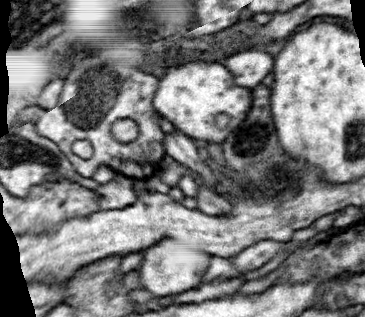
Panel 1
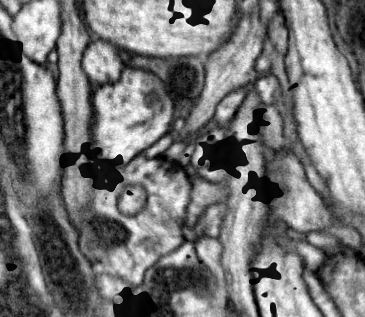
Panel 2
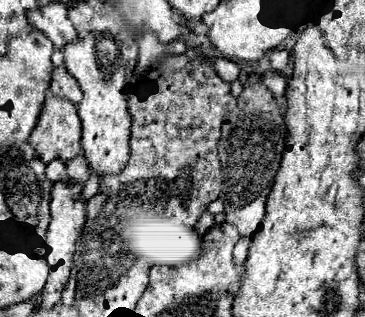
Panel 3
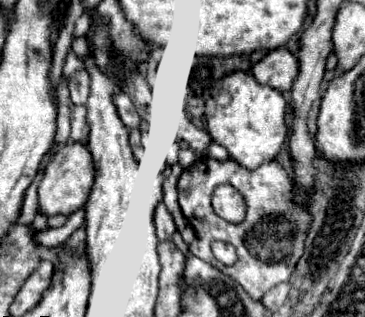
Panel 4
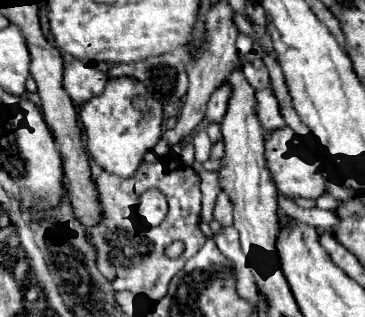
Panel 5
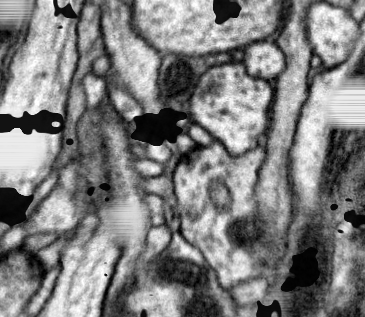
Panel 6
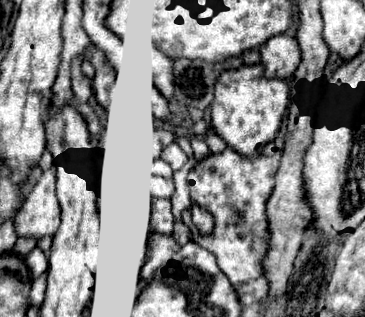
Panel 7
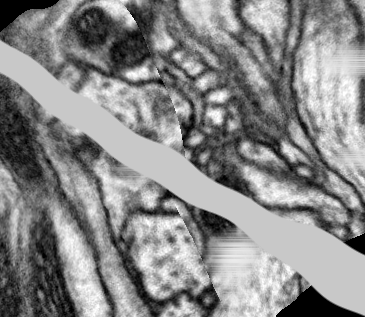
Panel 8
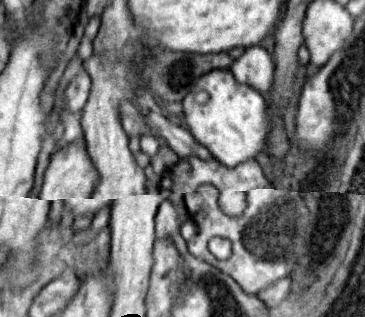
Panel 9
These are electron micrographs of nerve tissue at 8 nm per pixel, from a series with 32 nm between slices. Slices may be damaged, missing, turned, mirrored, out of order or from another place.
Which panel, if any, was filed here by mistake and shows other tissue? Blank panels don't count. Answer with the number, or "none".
3

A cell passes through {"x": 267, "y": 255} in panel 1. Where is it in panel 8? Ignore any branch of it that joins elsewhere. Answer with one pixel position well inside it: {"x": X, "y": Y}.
{"x": 292, "y": 155}

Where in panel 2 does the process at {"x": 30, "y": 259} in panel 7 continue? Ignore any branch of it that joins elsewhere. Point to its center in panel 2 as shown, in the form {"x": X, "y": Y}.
{"x": 314, "y": 259}

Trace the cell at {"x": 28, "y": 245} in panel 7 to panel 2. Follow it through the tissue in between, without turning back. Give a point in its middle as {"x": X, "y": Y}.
{"x": 321, "y": 240}

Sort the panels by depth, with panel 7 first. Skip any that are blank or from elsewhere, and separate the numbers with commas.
7, 8, 6, 2, 5, 4, 9, 1

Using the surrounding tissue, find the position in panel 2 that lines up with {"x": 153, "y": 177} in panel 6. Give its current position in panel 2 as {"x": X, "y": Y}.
{"x": 217, "y": 183}

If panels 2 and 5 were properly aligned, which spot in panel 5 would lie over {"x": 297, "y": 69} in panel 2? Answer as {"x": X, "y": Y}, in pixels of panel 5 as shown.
{"x": 280, "y": 46}

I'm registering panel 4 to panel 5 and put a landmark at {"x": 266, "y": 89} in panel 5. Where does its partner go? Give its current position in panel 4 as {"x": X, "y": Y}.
{"x": 77, "y": 104}

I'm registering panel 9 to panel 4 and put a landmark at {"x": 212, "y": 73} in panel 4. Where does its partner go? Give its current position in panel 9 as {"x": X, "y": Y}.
{"x": 190, "y": 71}

